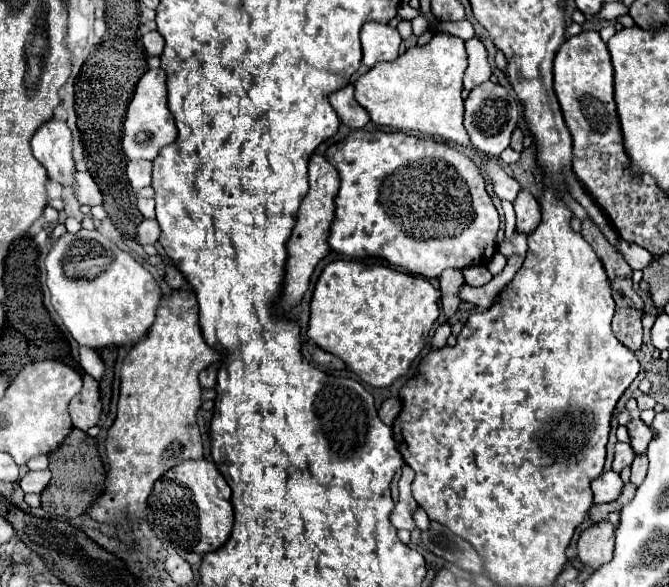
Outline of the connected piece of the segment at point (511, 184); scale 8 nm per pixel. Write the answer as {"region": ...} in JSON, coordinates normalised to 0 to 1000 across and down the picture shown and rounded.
{"region":[[[719,261],[719,267],[722,267],[725,278],[728,278],[728,291],[725,291],[725,295],[731,298],[731,305],[734,305],[737,315],[740,315],[740,332],[743,332],[746,339],[752,339],[752,342],[767,346],[770,336],[773,336],[773,329],[779,325],[779,315],[776,315],[767,302],[761,302],[737,267],[728,267],[728,264],[722,264],[722,261]]]}

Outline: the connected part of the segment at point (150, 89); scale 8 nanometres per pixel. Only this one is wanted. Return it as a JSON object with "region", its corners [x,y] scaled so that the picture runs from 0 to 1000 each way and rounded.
{"region":[[[241,114],[220,118],[202,145],[199,165],[190,179],[190,193],[187,193],[187,206],[184,206],[184,237],[181,237],[181,250],[184,250],[184,261],[190,264],[190,271],[229,274],[247,247],[256,247],[265,237],[265,216],[262,216],[259,196],[250,182],[247,135],[250,131]]]}

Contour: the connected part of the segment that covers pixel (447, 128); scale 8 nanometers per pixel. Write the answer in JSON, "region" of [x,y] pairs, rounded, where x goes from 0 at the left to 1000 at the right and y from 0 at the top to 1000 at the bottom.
{"region":[[[650,56],[638,77],[611,80],[590,104],[567,107],[531,138],[531,169],[564,213],[578,213],[608,227],[686,240],[707,254],[692,216],[692,124],[698,90],[692,66],[671,56]]]}

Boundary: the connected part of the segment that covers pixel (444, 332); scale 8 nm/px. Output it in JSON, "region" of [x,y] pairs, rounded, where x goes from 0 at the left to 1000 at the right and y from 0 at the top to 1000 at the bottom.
{"region":[[[665,550],[665,554],[653,557],[653,564],[650,564],[650,574],[647,574],[647,595],[659,595],[659,591],[665,591],[671,567],[674,567],[674,557],[671,557],[671,550]]]}

